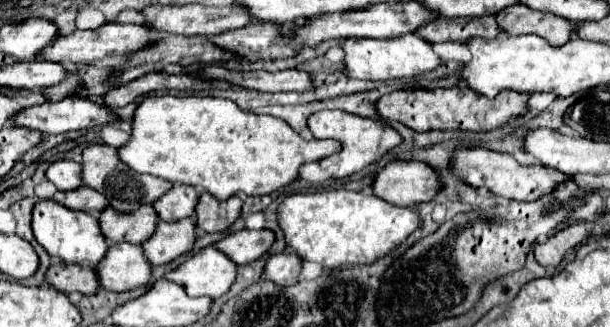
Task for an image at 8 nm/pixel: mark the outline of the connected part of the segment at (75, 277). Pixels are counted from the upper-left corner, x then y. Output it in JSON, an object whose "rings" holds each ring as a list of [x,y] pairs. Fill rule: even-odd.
{"rings":[[[75,263],[51,265],[47,271],[47,281],[63,293],[81,291],[83,295],[95,295],[101,289],[95,267],[83,267]]]}

